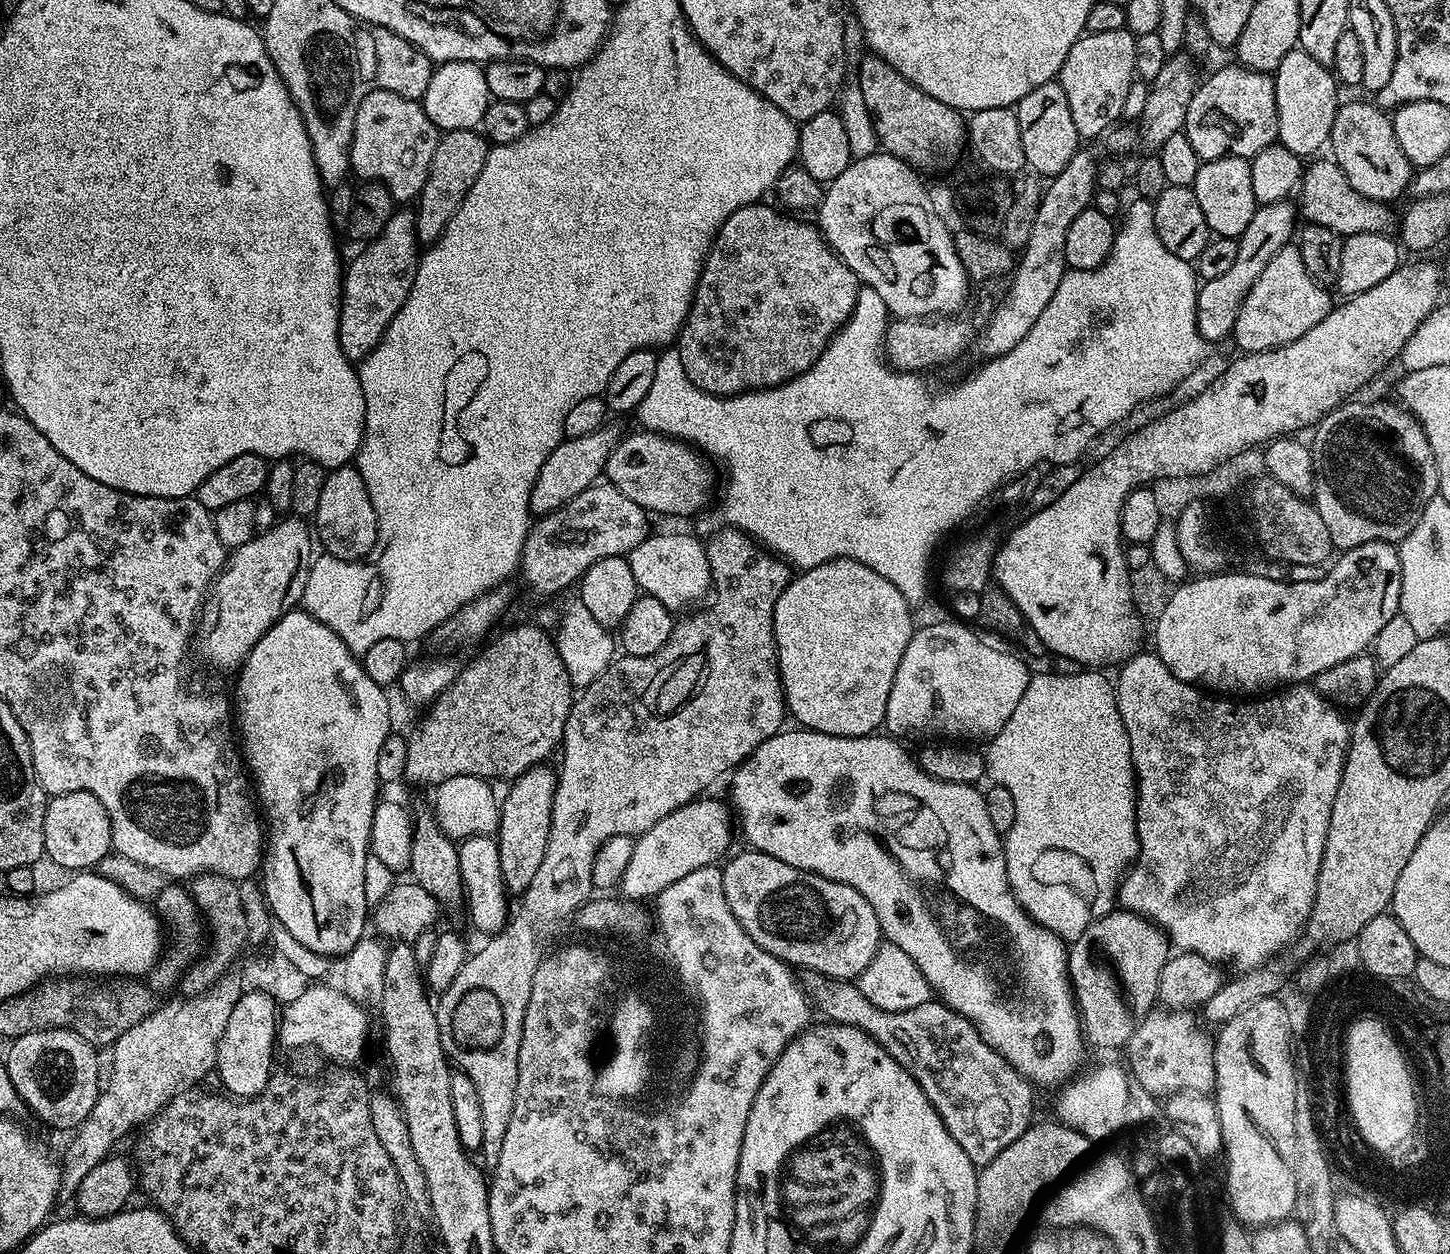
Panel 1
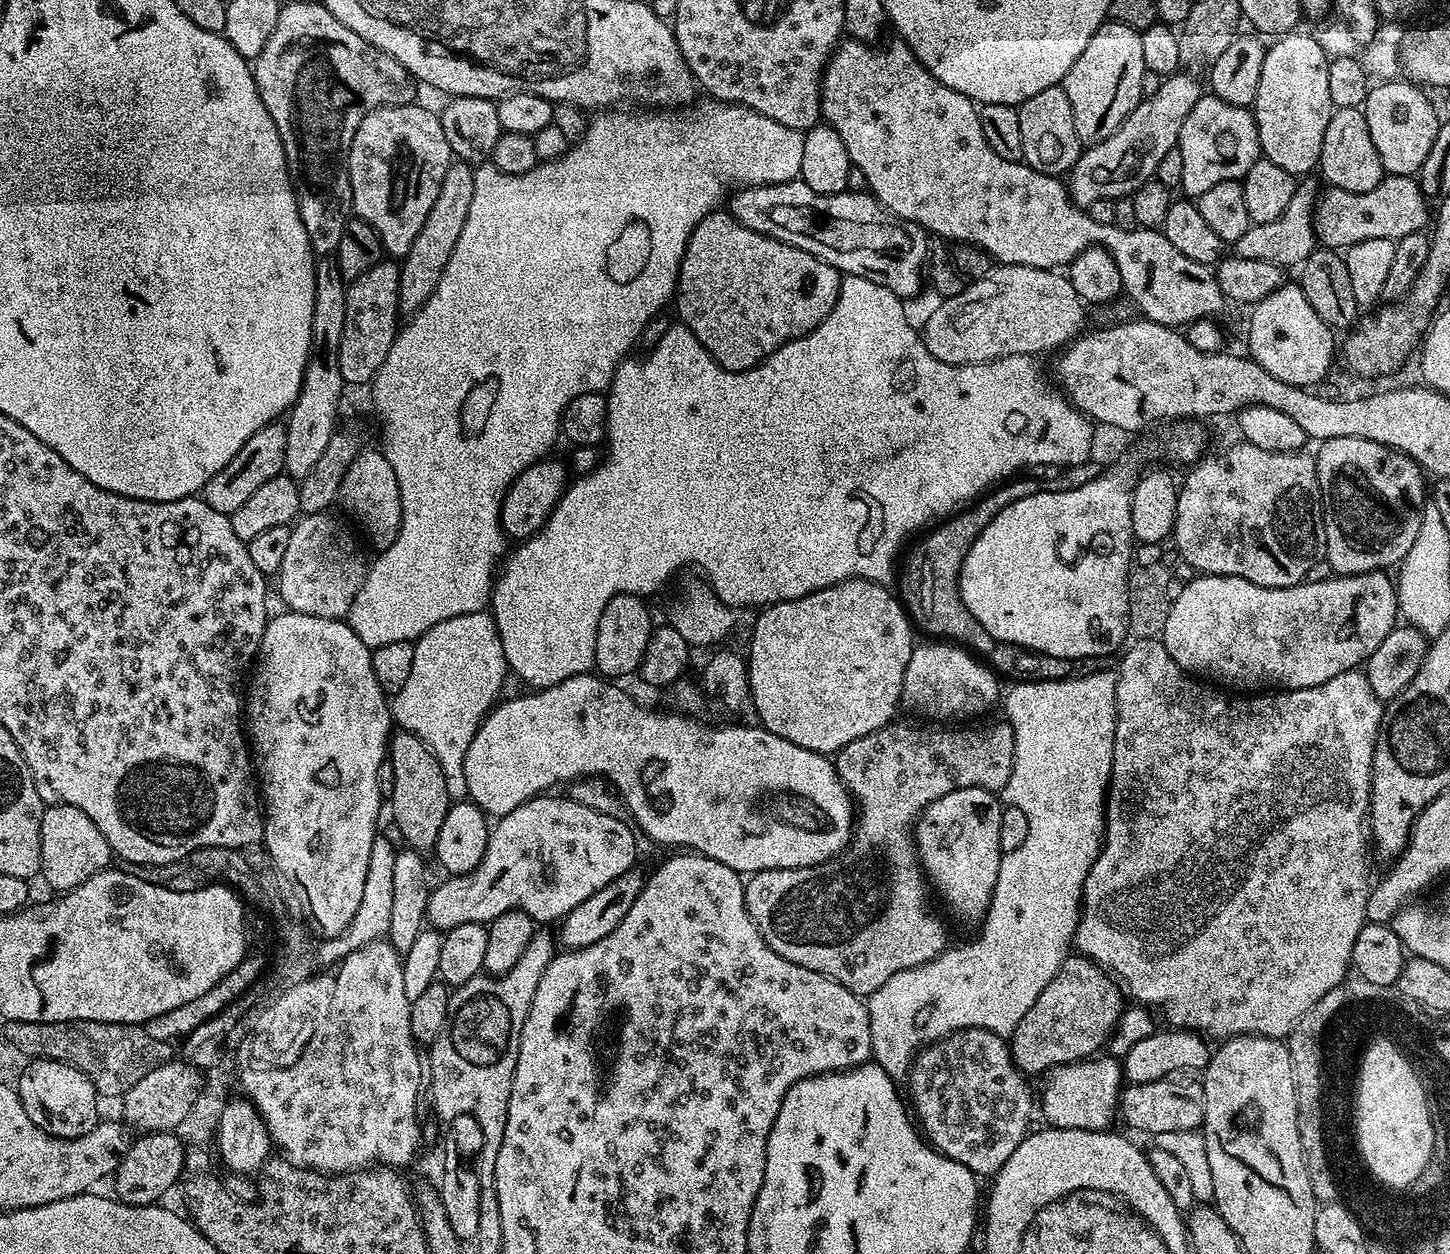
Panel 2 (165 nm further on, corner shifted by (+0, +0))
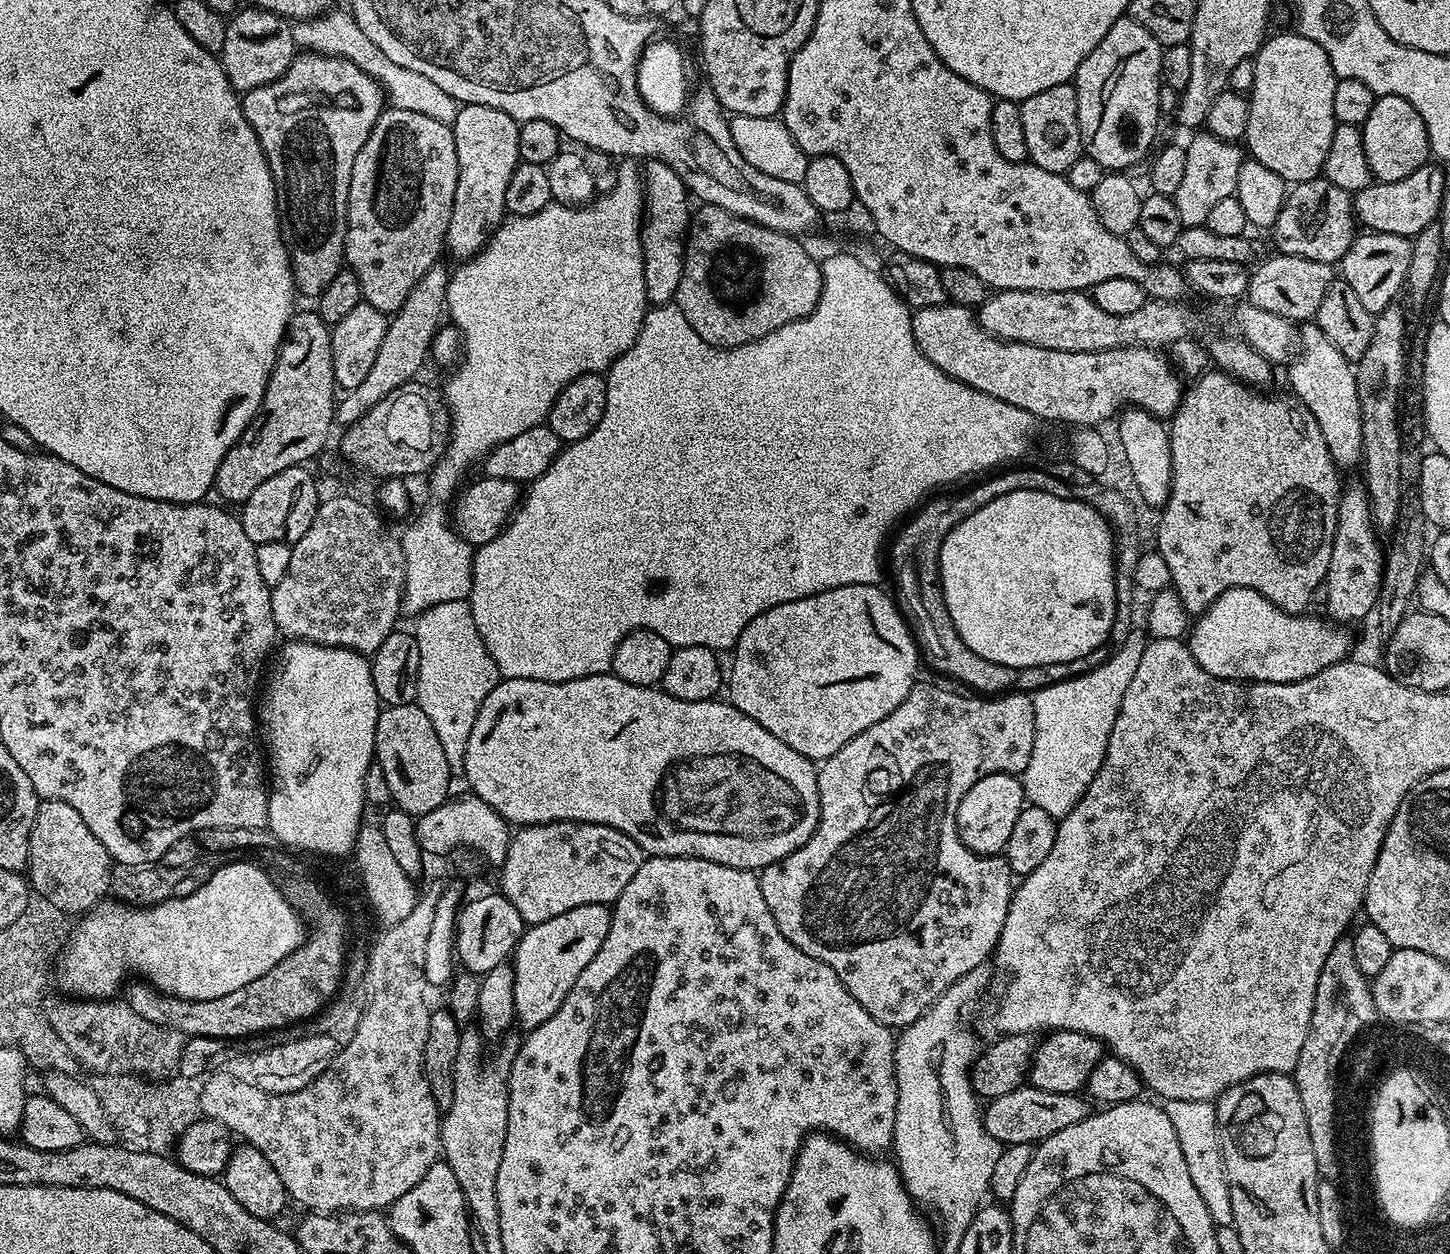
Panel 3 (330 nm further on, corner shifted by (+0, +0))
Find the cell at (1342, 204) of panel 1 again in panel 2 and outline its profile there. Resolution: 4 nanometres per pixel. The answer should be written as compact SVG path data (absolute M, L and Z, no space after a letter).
M1304 178L1299 181L1290 197L1290 202L1286 205L1286 210L1282 210L1279 218L1274 218L1274 222L1262 222L1252 224L1238 238L1234 245L1235 255L1242 258L1254 258L1258 262L1270 262L1277 264L1281 270L1288 270L1288 267L1299 266L1312 249L1317 247L1318 241L1312 229L1312 215L1316 213L1316 202L1318 199L1318 187L1312 178Z

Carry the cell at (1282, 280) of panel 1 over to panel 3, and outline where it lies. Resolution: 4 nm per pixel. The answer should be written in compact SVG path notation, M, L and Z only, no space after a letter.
M1314 322L1305 323L1299 329L1298 344L1302 351L1286 368L1288 384L1292 387L1289 388L1291 395L1297 396L1306 410L1314 414L1322 429L1322 438L1326 438L1326 450L1330 450L1330 458L1337 469L1345 470L1344 468L1352 468L1355 464L1357 467L1364 455L1364 443L1355 367Z

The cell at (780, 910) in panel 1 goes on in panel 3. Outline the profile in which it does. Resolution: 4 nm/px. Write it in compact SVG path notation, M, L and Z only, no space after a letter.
M917 682L910 694L906 694L902 703L890 714L886 714L882 722L874 722L874 726L862 730L862 734L846 742L846 746L842 746L838 754L823 761L816 774L820 799L820 824L816 827L816 832L798 850L786 854L786 858L759 869L758 872L762 898L766 898L766 906L770 906L774 922L778 922L778 930L782 930L782 934L786 934L786 938L794 942L798 950L802 950L802 954L810 954L810 958L826 962L826 966L830 966L830 970L838 974L853 998L878 1022L893 1030L903 1030L913 1024L954 982L961 980L970 970L981 967L985 963L984 959L987 956L989 959L995 953L1014 891L1014 873L1008 861L1000 854L978 856L971 852L958 834L956 815L966 790L970 790L974 782L990 774L1022 774L1026 770L1030 754L1034 750L1032 696L1019 690L1000 694L995 698L960 692L939 688L936 684Z

